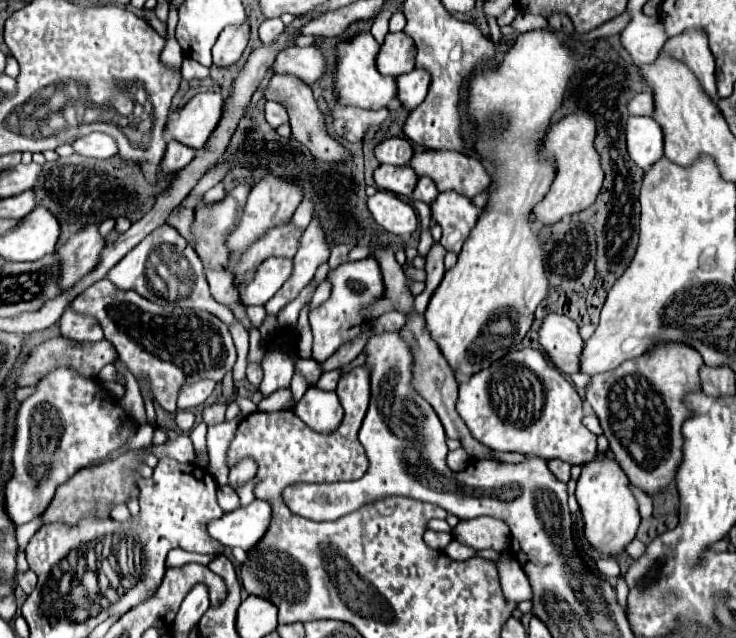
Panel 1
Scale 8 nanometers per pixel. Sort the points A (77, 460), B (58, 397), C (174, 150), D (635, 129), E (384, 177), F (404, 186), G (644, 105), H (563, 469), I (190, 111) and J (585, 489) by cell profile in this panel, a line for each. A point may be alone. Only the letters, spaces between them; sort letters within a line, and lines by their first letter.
A B
C
D
E F
G
H
I
J

